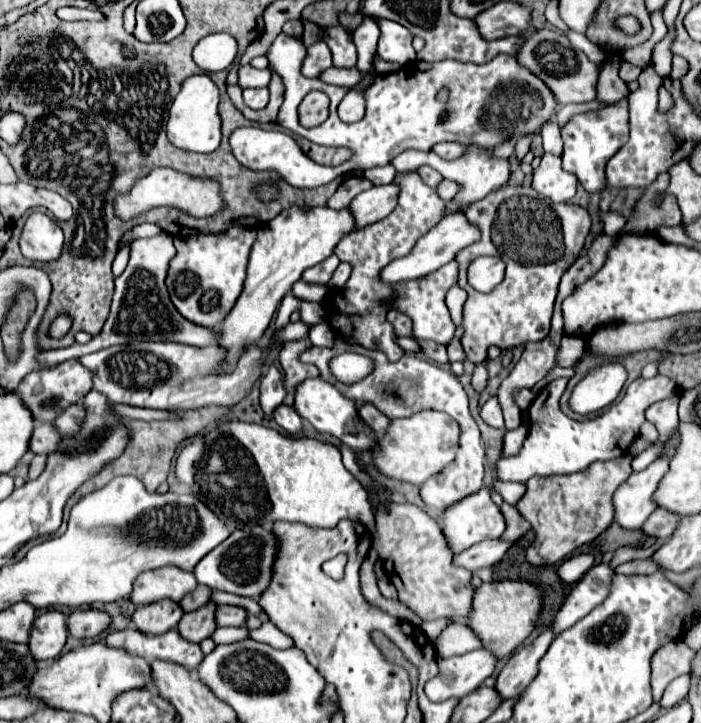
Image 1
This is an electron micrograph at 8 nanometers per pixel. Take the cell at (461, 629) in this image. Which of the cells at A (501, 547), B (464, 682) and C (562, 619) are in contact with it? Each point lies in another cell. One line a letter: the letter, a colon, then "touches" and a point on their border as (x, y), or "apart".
A: apart
B: touches (462, 653)
C: apart

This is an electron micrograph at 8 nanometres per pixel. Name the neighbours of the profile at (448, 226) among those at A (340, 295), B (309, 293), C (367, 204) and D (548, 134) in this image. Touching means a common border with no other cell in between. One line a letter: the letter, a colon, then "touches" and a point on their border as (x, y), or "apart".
A: touches (408, 254)
B: apart
C: apart
D: apart

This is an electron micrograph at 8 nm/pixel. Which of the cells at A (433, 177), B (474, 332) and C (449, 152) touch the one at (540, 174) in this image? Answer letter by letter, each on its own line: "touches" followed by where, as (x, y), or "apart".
A: apart
B: touches (547, 198)
C: apart

